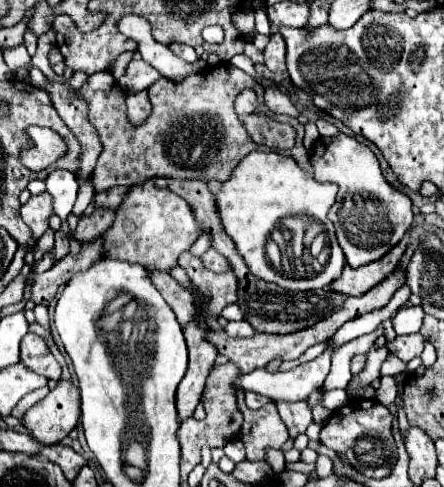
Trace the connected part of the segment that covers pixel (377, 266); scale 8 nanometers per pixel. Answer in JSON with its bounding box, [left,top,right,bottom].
[332,233,410,297]

